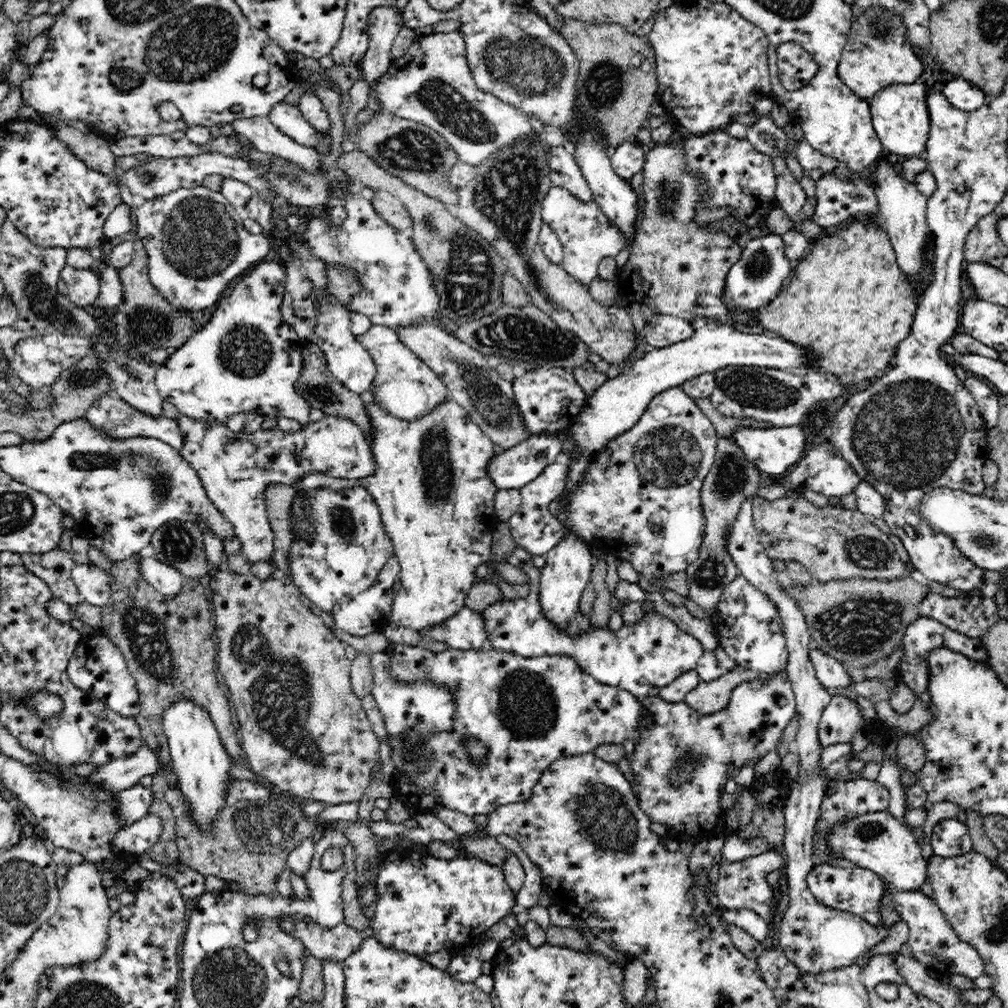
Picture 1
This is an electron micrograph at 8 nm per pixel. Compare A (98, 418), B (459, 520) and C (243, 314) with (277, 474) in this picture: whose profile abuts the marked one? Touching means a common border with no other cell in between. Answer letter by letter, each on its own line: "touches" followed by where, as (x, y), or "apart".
A: touches (179, 433)
B: touches (342, 478)
C: touches (203, 419)

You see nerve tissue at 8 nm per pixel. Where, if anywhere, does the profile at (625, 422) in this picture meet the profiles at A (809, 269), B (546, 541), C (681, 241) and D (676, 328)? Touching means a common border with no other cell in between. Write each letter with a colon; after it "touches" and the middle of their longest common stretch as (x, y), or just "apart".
A: touches (802, 347)
B: touches (564, 480)
C: touches (713, 320)
D: touches (677, 341)

